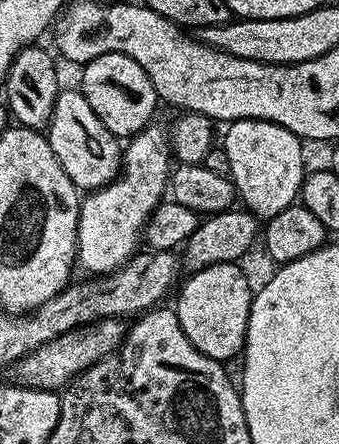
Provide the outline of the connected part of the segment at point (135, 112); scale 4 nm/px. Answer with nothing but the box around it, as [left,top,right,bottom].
[78,53,158,138]

